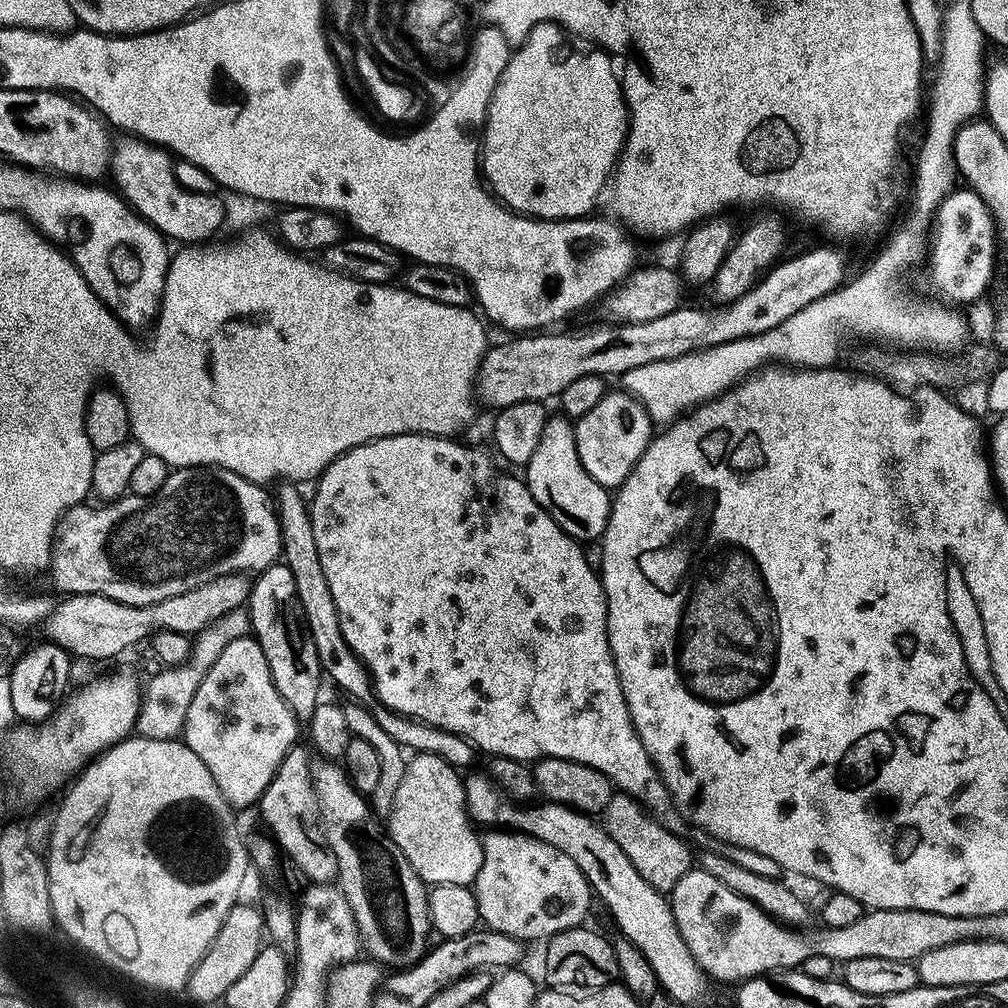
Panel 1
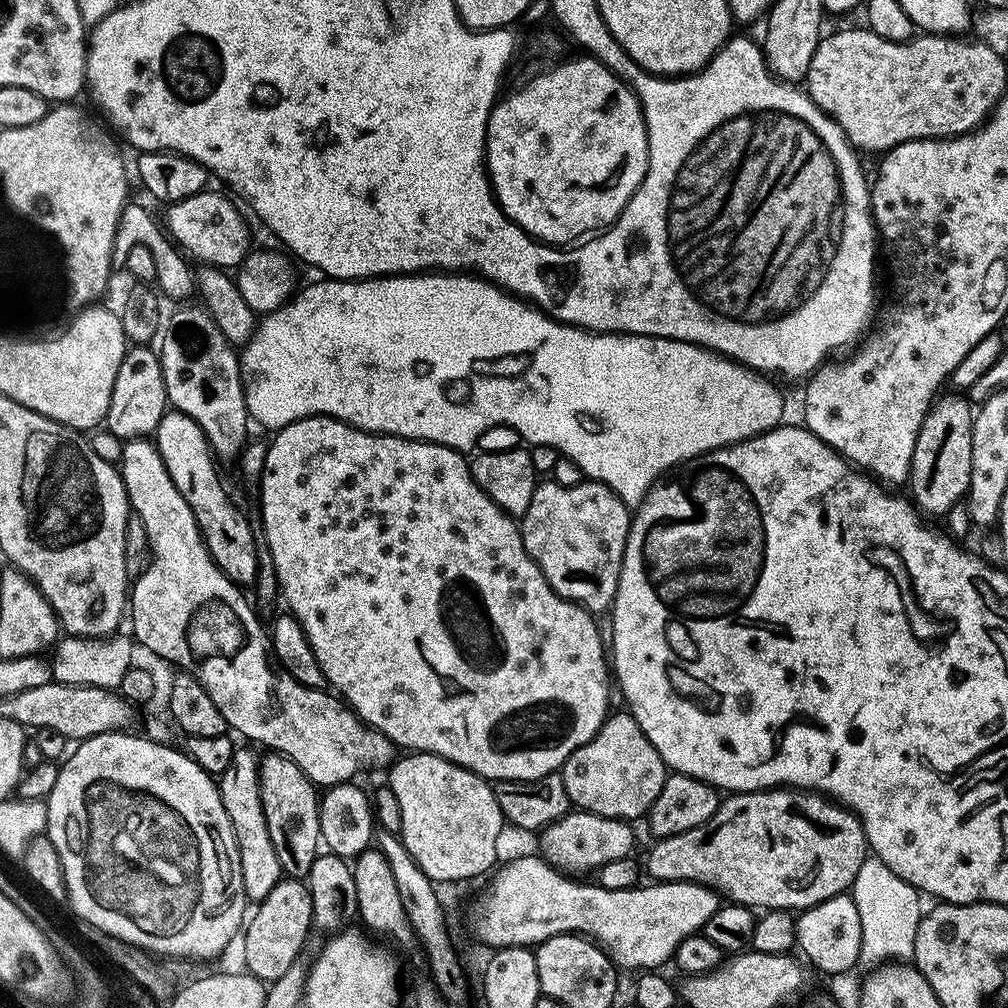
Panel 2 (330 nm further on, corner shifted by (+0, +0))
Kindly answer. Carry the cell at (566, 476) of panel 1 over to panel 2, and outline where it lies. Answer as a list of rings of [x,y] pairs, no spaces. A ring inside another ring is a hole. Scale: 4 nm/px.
[[[545,480],[545,484],[544,481],[537,483],[534,498],[530,498],[530,506],[519,521],[526,550],[558,595],[580,605],[587,612],[607,613],[616,599],[620,567],[632,525],[629,505],[624,504],[622,498],[618,498],[618,494],[614,494],[614,490],[610,490],[605,484],[585,482],[578,486],[562,486],[557,480]]]

